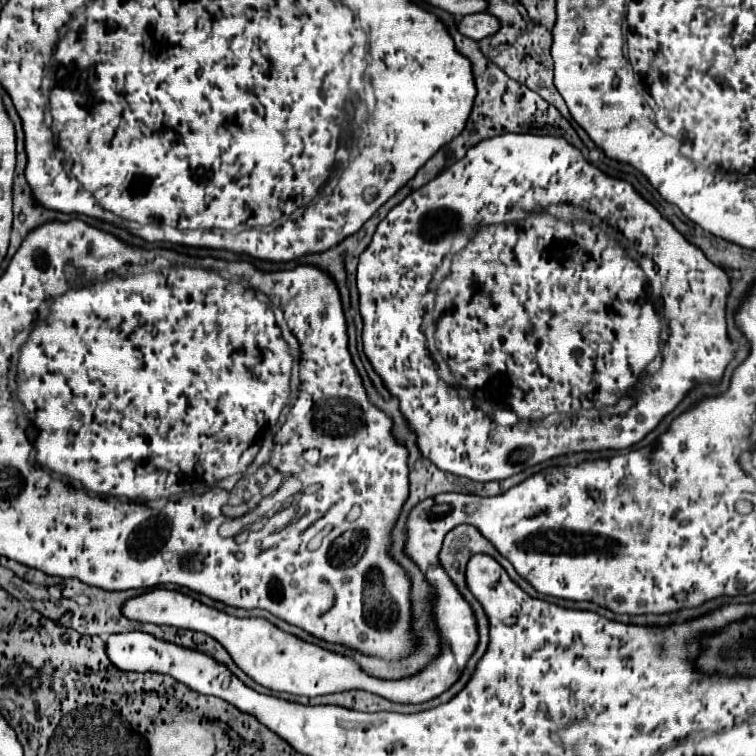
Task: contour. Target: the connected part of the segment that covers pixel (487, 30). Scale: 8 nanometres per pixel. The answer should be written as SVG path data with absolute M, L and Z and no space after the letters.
M487 12L465 16L459 22L459 32L465 34L467 38L473 38L473 40L483 40L487 36L493 36L493 34L497 34L499 28L501 28L499 20Z

